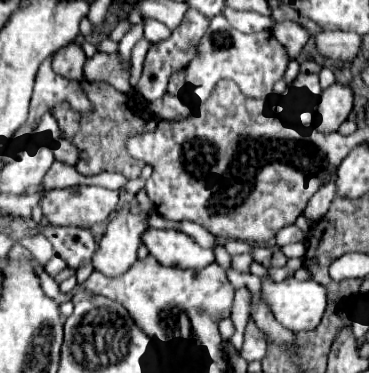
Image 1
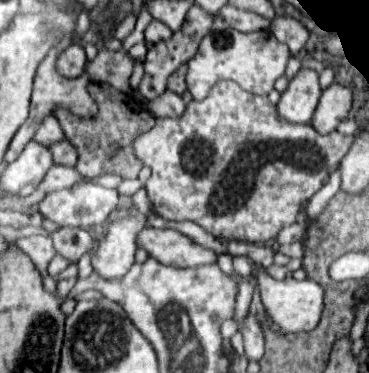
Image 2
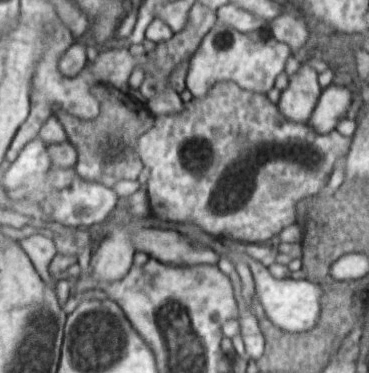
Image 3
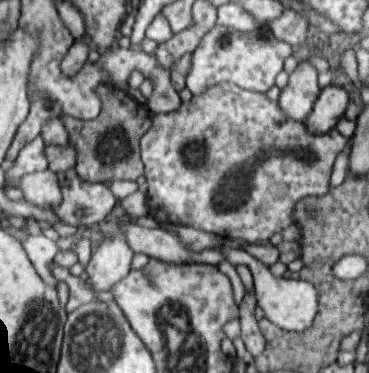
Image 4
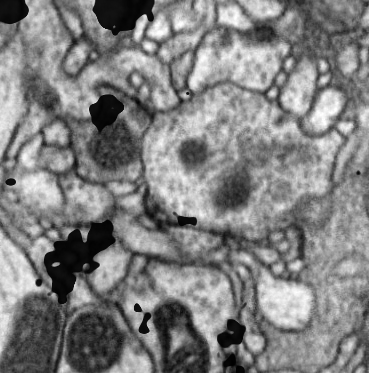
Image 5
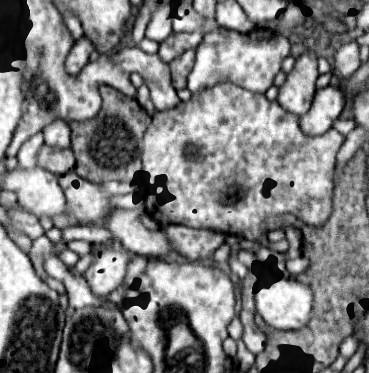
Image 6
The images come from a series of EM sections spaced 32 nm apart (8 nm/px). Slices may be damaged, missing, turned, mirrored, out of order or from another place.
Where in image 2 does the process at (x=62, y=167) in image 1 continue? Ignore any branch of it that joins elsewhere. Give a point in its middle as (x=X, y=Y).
(x=60, y=177)

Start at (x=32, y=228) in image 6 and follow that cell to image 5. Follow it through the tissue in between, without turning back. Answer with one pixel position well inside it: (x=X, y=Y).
(x=29, y=223)

